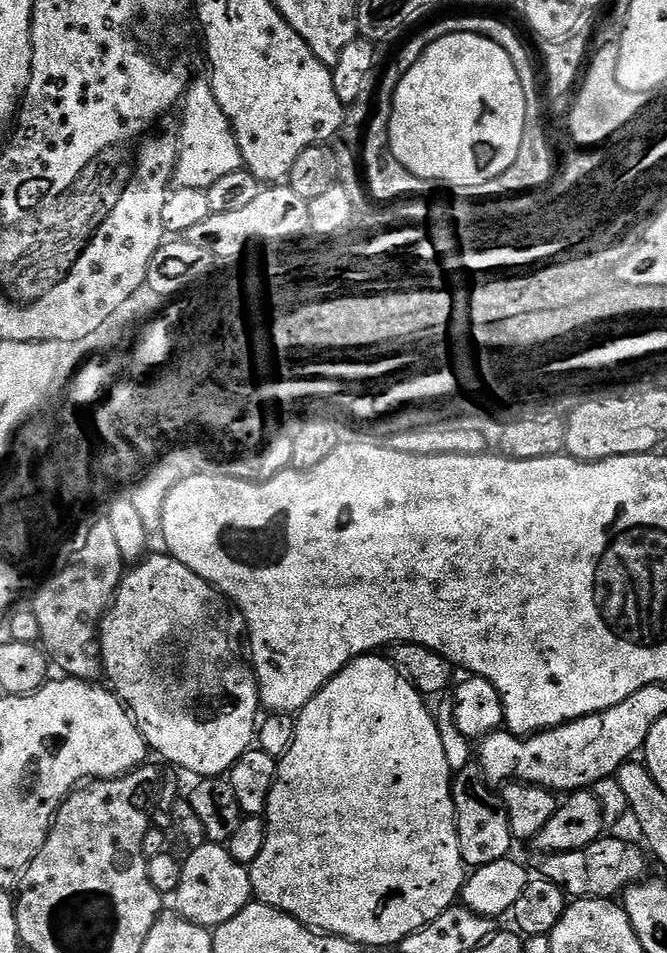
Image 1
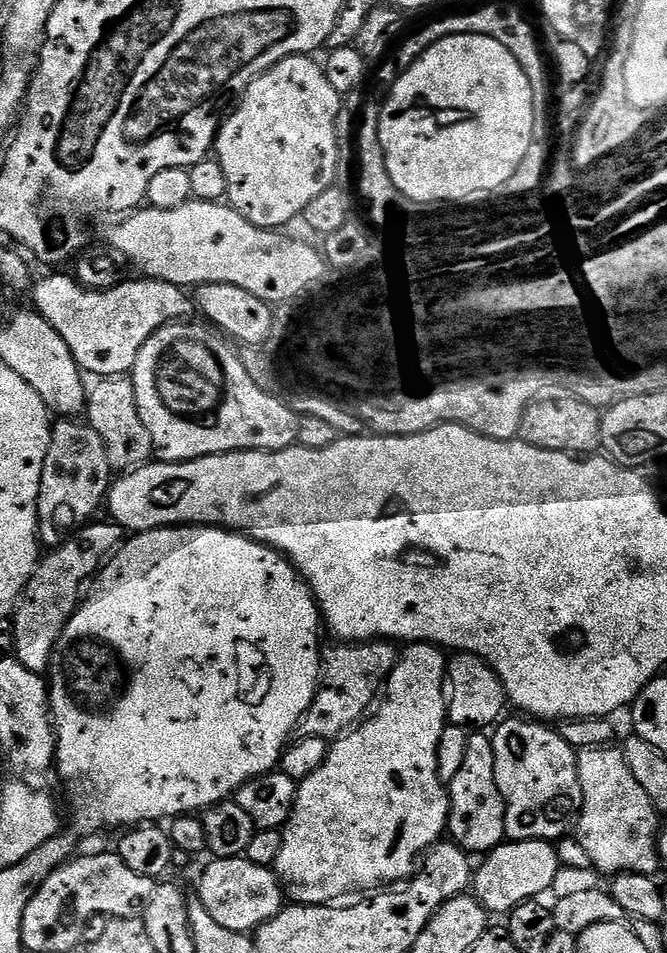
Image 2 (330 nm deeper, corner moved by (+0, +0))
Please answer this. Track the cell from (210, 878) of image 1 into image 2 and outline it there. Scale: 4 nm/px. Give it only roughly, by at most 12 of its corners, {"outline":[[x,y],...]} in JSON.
{"outline":[[216,858],[198,900],[221,927],[252,934],[285,907],[272,868]]}

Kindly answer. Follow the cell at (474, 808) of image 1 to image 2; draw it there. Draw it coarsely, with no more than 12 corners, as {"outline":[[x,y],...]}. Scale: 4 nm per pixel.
{"outline":[[476,730],[447,781],[447,835],[469,854],[505,843],[492,736]]}

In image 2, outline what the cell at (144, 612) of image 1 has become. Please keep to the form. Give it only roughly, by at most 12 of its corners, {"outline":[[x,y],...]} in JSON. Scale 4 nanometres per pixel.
{"outline":[[85,524],[51,549],[10,619],[14,656],[44,674],[82,589],[126,539]]}

